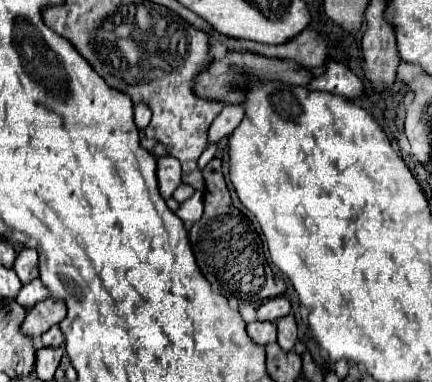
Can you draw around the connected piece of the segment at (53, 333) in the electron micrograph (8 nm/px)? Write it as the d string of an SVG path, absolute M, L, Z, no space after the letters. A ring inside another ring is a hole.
M57 325L51 327L51 329L41 337L41 343L43 343L45 347L59 347L59 345L63 345L63 335L61 335L59 327L57 327Z

